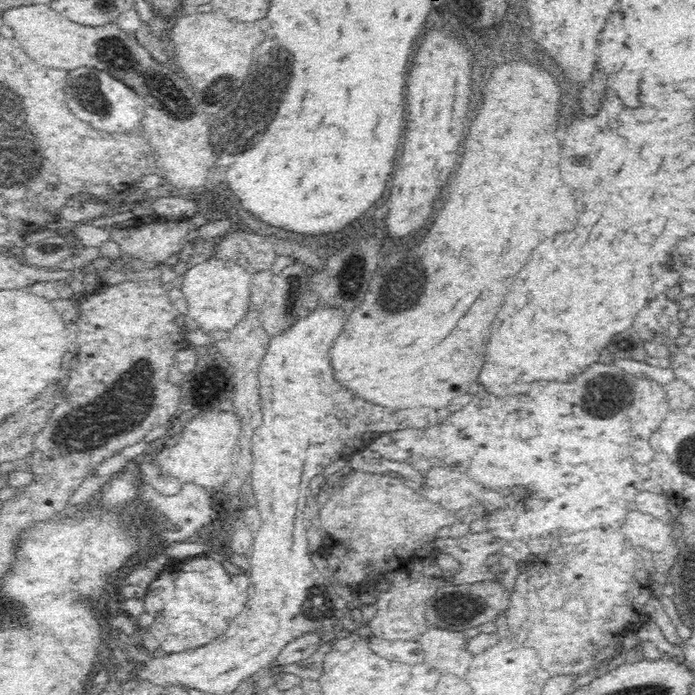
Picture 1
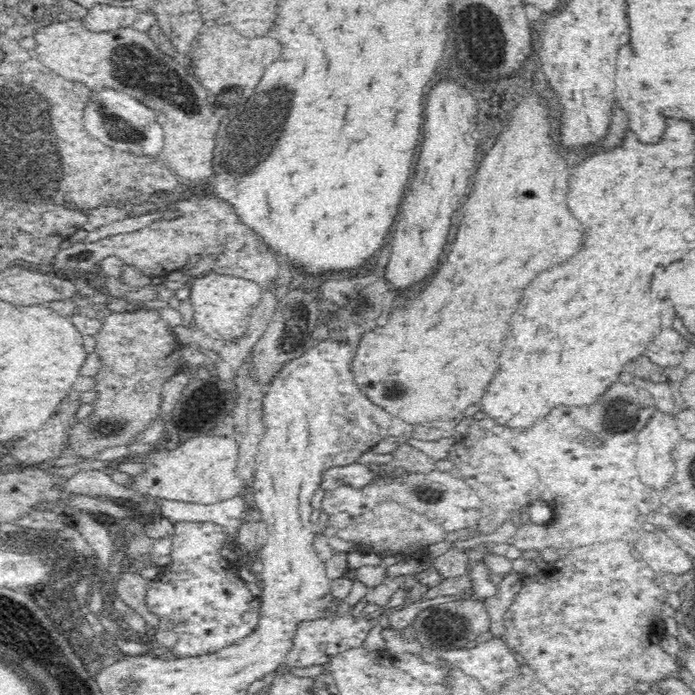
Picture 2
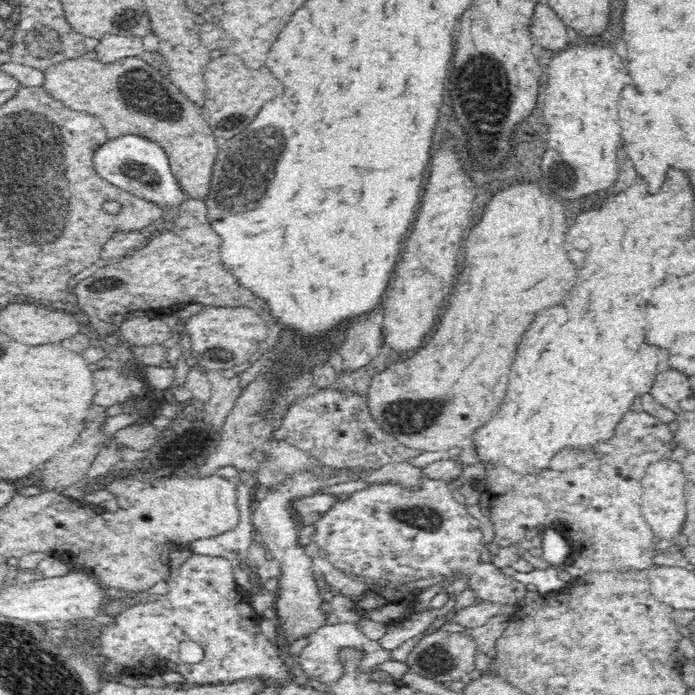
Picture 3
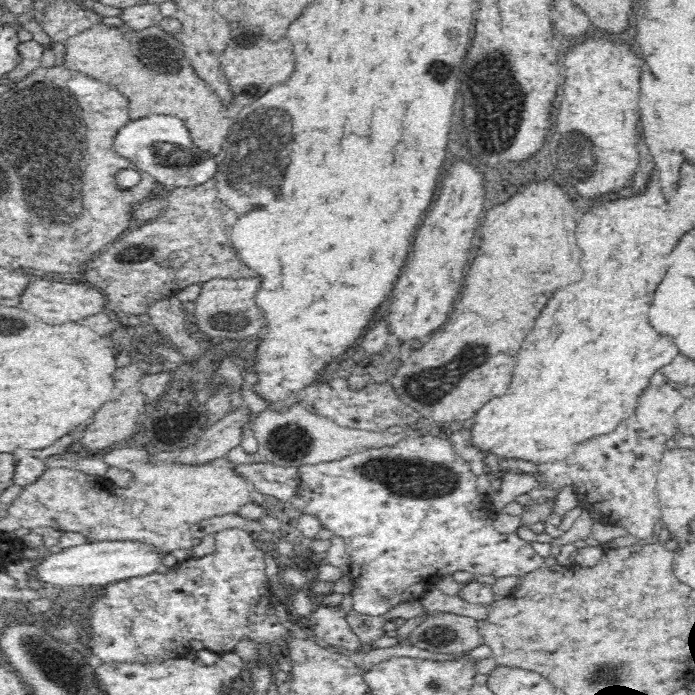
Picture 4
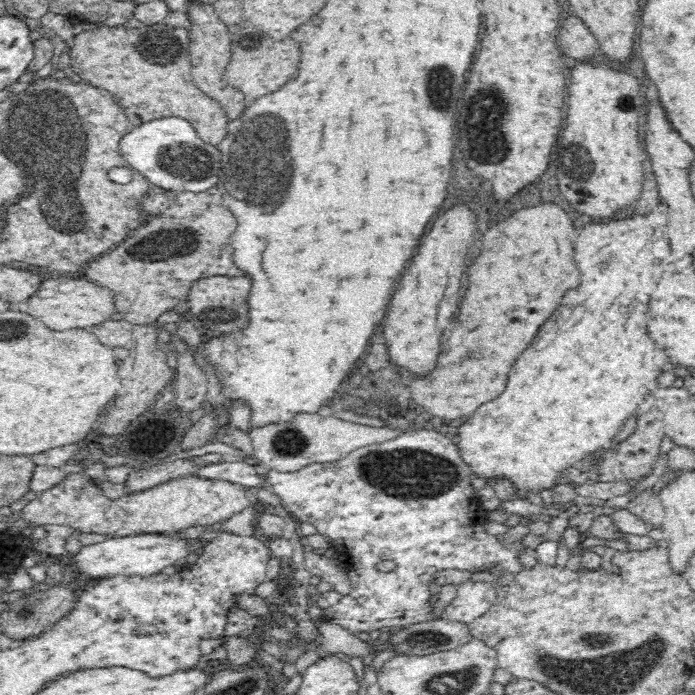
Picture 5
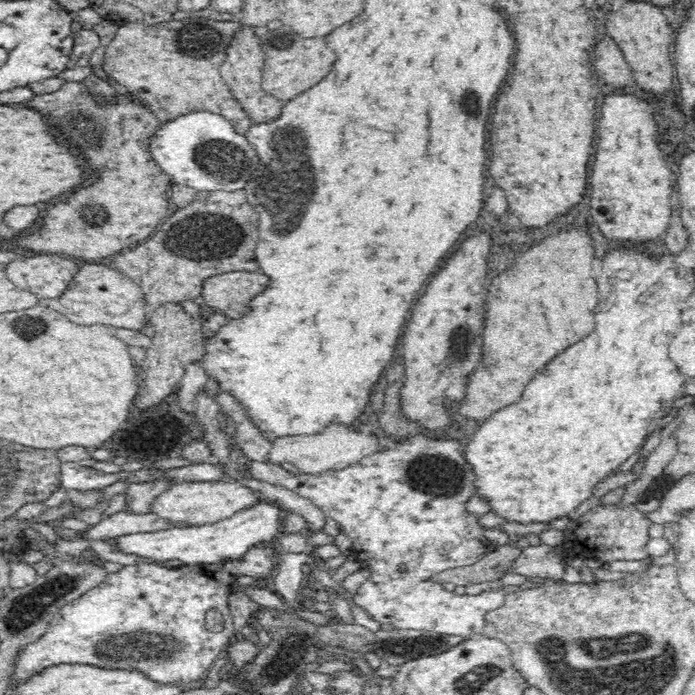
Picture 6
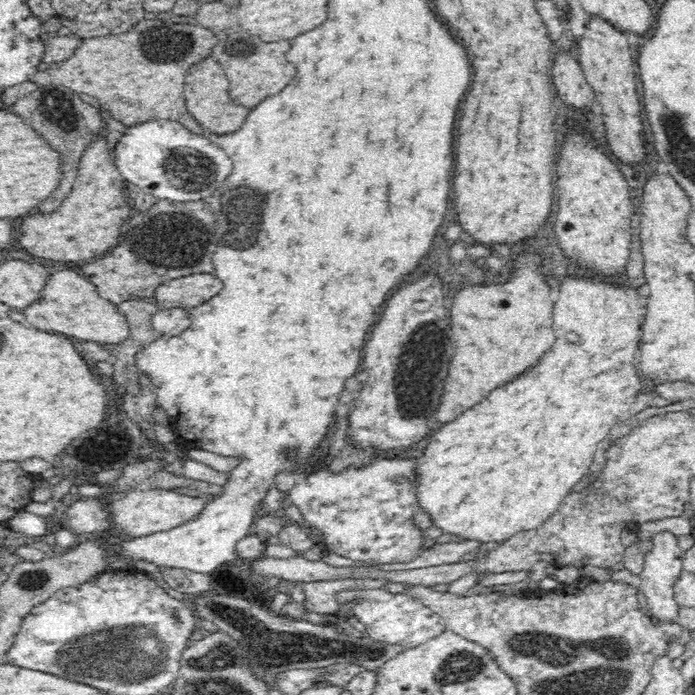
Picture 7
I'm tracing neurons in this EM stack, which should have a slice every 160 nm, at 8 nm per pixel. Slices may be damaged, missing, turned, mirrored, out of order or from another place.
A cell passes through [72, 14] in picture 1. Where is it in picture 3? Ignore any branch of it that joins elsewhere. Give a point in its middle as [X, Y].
[111, 49]

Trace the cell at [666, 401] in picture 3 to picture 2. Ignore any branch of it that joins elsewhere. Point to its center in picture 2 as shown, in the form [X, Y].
[668, 349]

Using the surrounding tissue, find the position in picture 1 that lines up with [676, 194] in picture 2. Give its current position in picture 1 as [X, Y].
[665, 177]

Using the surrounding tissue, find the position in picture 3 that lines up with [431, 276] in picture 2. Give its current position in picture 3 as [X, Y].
[433, 305]

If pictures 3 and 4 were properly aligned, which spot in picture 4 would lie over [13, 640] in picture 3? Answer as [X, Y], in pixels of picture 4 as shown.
[26, 612]

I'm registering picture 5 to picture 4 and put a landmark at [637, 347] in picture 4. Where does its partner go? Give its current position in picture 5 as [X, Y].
[637, 347]

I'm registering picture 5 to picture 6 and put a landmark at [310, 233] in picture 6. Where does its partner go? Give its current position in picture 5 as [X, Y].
[286, 234]

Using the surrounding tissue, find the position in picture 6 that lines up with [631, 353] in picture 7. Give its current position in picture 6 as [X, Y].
[671, 353]

